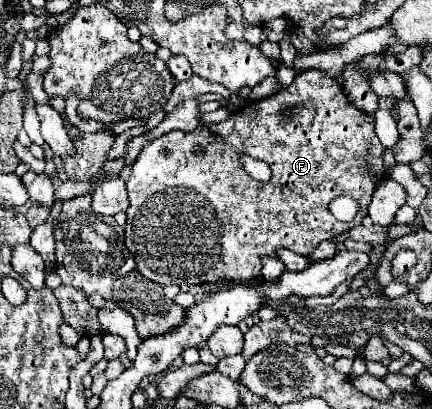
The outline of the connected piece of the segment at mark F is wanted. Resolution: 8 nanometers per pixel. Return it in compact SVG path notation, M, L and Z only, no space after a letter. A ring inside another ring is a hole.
M307 69L299 73L287 89L247 103L221 123L199 127L191 133L171 131L145 145L127 179L129 209L125 245L137 261L137 271L159 285L201 285L223 279L257 279L261 275L261 255L273 257L281 247L309 255L321 241L361 225L373 191L387 177L383 165L385 149L387 147L383 147L375 135L375 117L357 109L333 77L327 77L327 73L319 69ZM287 107L291 107L291 115L281 117ZM213 133L219 133L221 139L215 139ZM195 145L201 145L205 155L195 157ZM239 151L269 163L271 179L261 183L245 173L239 161ZM339 195L351 195L361 205L359 213L349 223L337 221L327 207L329 201Z

